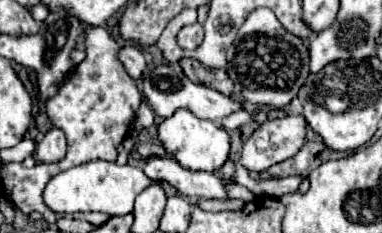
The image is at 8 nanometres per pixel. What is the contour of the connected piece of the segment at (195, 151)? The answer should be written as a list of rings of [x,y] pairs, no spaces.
[[[180,108],[178,112],[174,112],[174,116],[166,118],[158,126],[158,134],[156,136],[162,142],[162,146],[166,148],[166,152],[172,154],[188,170],[214,172],[214,170],[222,168],[222,164],[228,160],[228,152],[230,152],[228,132],[220,124],[216,124],[212,120],[196,118],[190,110]]]

